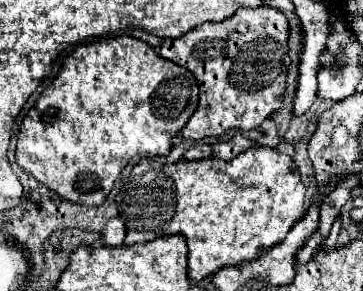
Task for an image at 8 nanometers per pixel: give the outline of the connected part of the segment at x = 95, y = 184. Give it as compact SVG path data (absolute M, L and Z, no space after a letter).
M120 34L78 44L62 62L52 84L22 120L16 162L44 186L68 202L100 206L120 172L134 156L166 156L172 138L198 106L198 84L192 72L160 58L146 42Z

